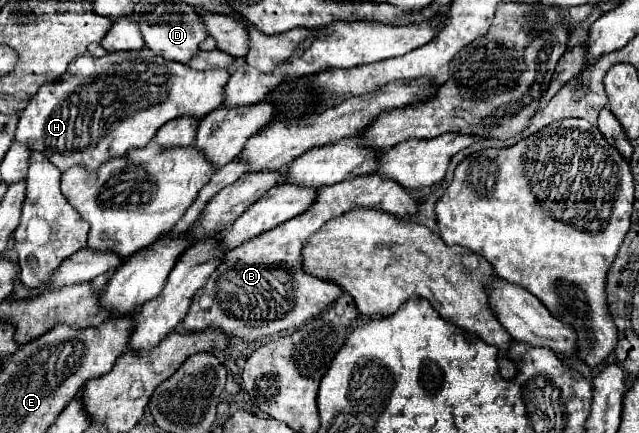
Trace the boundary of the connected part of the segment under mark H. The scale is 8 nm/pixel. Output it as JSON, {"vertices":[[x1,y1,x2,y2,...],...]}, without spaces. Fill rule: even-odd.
{"vertices":[[146,47,140,51,106,53,104,57,84,53,70,63,66,73,56,83,44,83,30,97,30,103,20,113,16,141,28,143,32,151,42,151,60,171,66,171,76,163,84,163,84,167,96,171,96,167,100,167,106,159,126,155,132,147,144,147,144,143,148,143,164,123,182,115,202,119,218,109,224,103,224,87,228,79,228,69,194,71,182,63,160,59]]}

